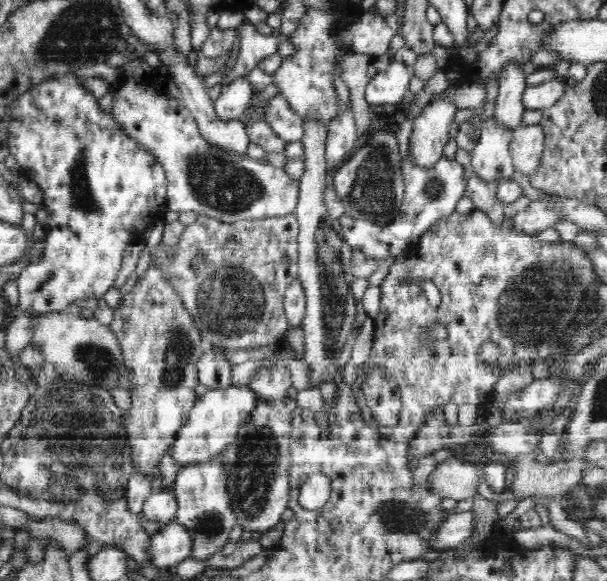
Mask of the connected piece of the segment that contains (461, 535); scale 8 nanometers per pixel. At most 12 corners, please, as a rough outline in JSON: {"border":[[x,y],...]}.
{"border":[[471,510],[449,514],[432,550],[461,545],[475,530]]}

